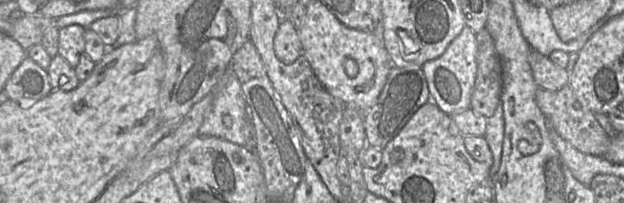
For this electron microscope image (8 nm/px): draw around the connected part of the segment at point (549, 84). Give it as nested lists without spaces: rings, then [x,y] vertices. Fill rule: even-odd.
[[[530,48],[529,63],[538,87],[557,91],[568,85],[570,72],[555,65],[548,56]]]

